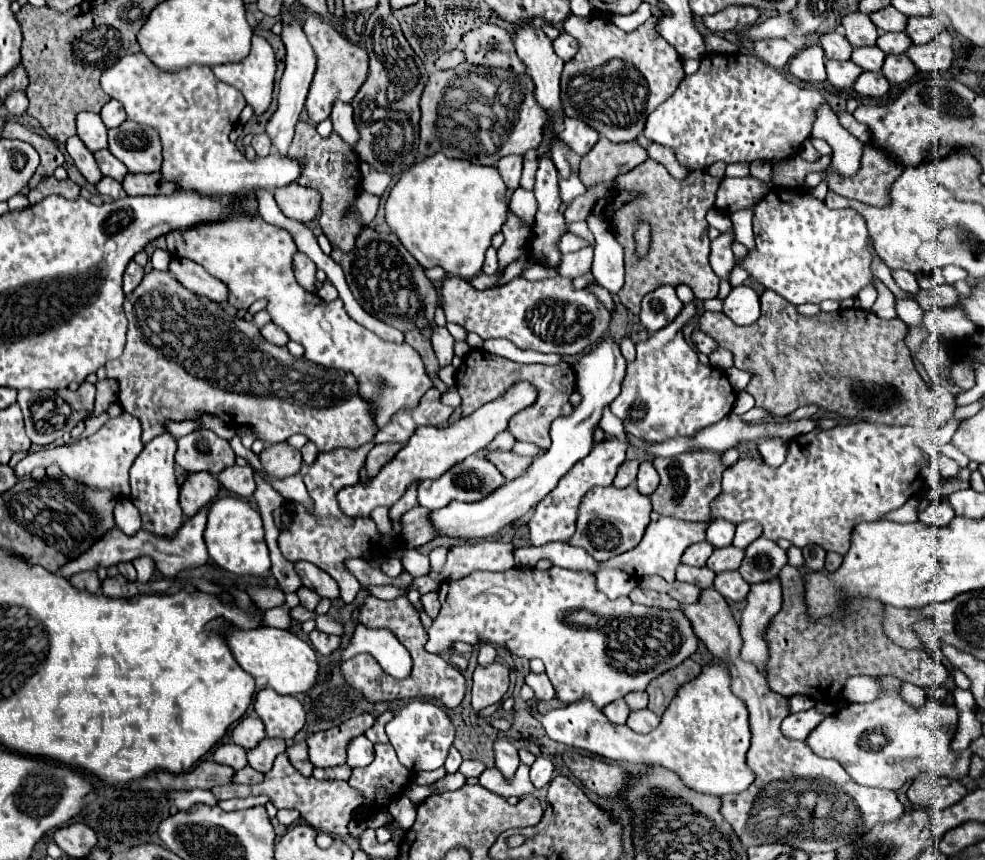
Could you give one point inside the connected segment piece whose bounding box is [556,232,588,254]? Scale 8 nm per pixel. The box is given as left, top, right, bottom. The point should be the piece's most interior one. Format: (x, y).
(568, 243)

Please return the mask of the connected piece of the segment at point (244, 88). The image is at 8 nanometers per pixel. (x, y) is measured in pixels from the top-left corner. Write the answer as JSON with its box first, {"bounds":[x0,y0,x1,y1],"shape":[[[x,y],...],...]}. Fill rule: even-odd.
{"bounds":[212,34,276,114],"shape":[[[254,34],[252,50],[244,60],[222,64],[212,70],[218,80],[238,88],[256,114],[262,114],[264,110],[268,110],[272,100],[276,58],[266,38]]]}

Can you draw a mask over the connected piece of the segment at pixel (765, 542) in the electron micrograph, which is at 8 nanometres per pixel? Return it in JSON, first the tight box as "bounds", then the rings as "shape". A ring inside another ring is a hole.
{"bounds":[738,536,786,584],"shape":[[[760,536],[746,548],[746,558],[738,572],[748,584],[758,584],[774,580],[786,564],[786,552],[776,542],[770,542],[768,538]]]}

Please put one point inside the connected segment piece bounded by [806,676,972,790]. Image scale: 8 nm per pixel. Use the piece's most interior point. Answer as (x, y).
(863, 738)

